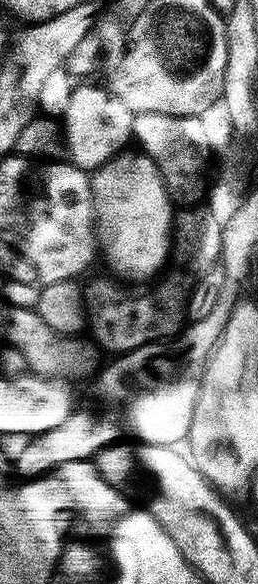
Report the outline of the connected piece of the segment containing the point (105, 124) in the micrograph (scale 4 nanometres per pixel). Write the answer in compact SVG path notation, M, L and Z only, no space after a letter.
M76 87L73 103L62 117L63 132L67 135L67 151L76 168L88 174L98 173L100 168L118 160L135 140L136 112L129 110L120 96L114 96L106 87Z

